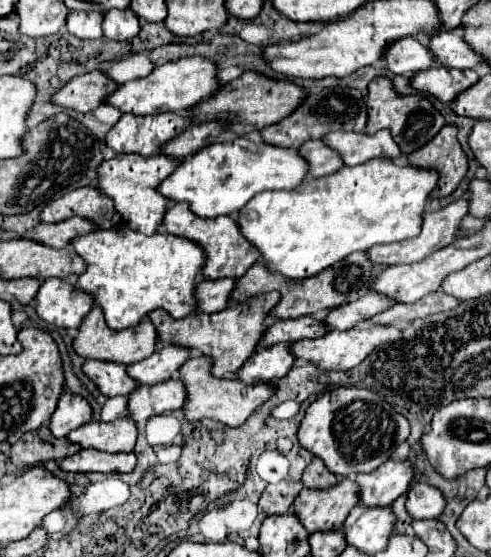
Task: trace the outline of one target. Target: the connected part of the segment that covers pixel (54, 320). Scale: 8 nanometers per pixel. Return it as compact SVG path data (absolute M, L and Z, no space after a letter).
M51 278L45 280L37 294L37 314L47 324L57 328L79 328L87 312L93 308L93 298L85 292L77 292L73 284Z

